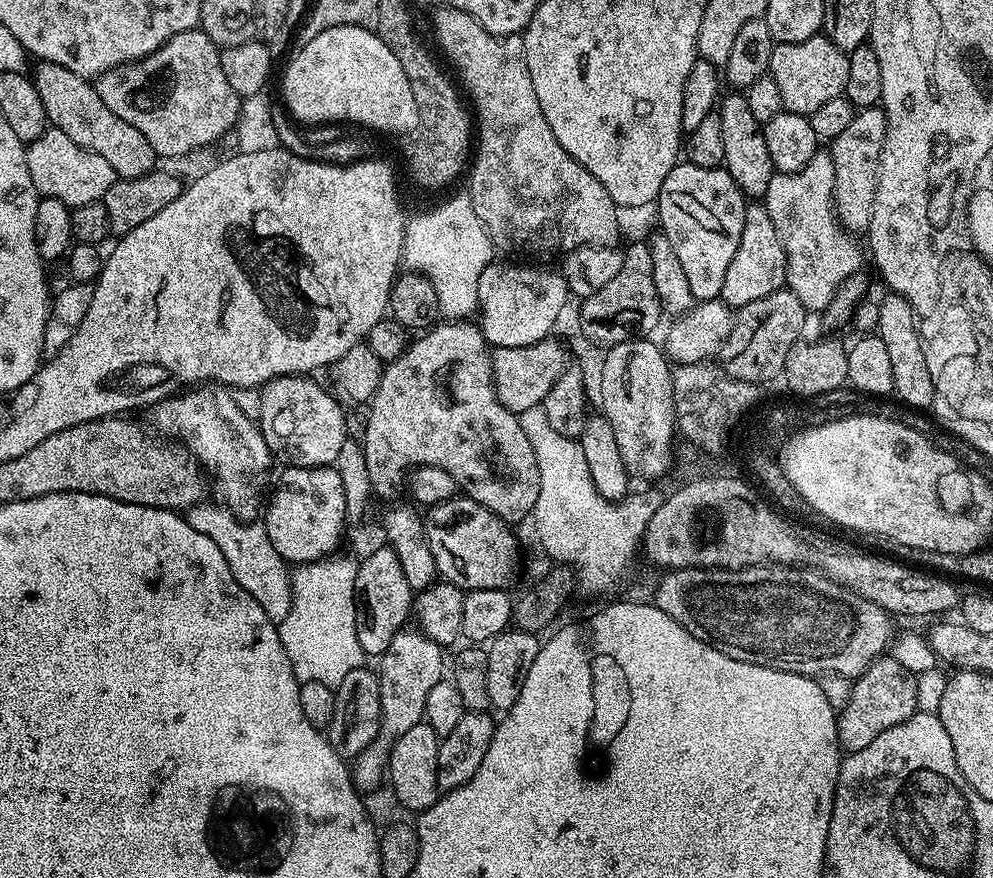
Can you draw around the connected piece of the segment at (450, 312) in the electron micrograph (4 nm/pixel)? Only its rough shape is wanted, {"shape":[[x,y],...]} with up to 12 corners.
{"shape":[[467,191],[407,221],[402,264],[468,318],[494,245]]}

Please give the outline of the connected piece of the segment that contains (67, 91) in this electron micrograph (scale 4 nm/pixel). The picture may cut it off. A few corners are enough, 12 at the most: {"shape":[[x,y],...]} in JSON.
{"shape":[[39,61],[51,127],[106,158],[119,179],[158,157],[85,77]]}

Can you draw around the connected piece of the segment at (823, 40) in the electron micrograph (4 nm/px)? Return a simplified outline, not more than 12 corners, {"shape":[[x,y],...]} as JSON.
{"shape":[[821,34],[776,44],[784,111],[809,117],[844,95],[848,53]]}

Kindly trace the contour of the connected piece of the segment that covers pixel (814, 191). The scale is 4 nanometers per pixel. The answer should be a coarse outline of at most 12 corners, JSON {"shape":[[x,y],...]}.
{"shape":[[828,150],[776,172],[762,202],[785,285],[823,313],[861,271]]}

